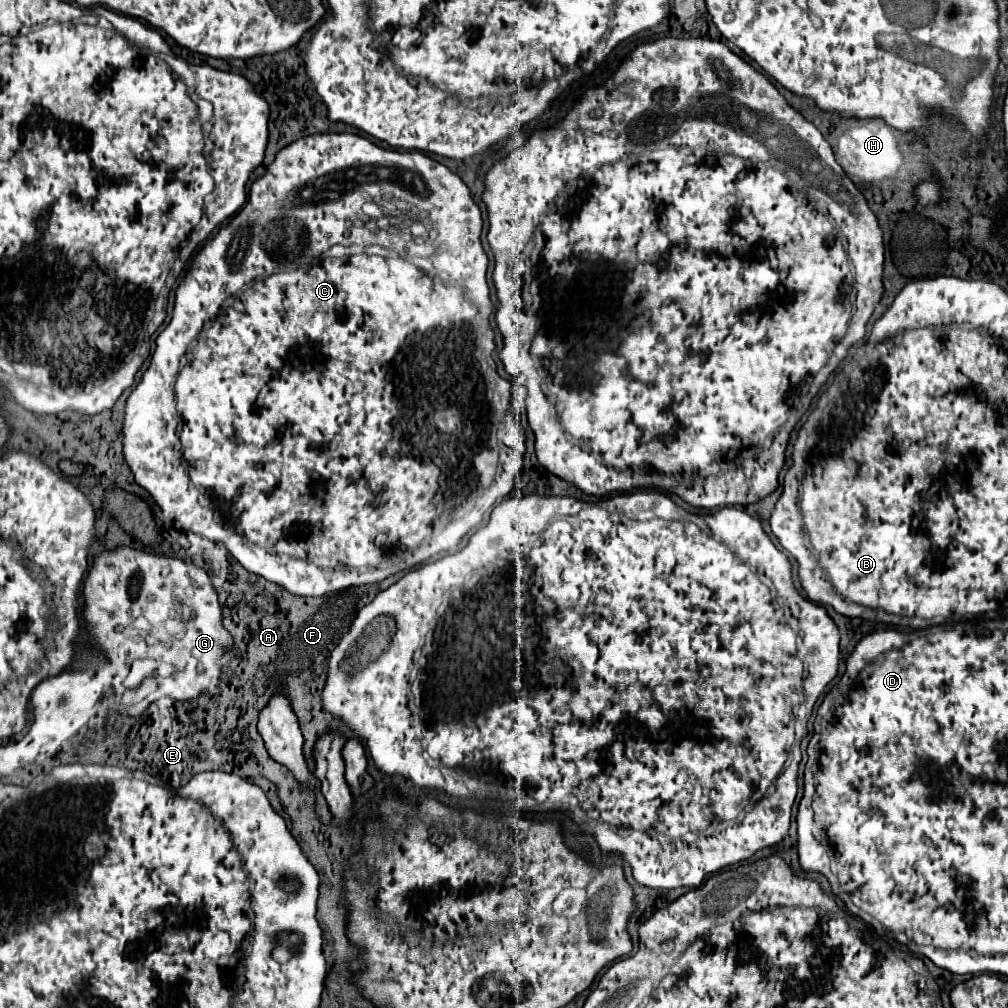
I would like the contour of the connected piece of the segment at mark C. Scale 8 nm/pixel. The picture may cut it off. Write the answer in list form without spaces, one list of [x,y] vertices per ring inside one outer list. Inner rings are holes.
[[[313,134],[285,146],[273,164],[267,166],[265,174],[251,184],[245,206],[193,258],[189,272],[175,291],[171,322],[155,338],[151,364],[125,404],[123,454],[137,484],[159,504],[165,527],[175,526],[176,530],[223,542],[245,570],[277,582],[297,596],[323,596],[353,584],[379,582],[397,572],[407,574],[423,564],[437,562],[437,552],[441,556],[441,550],[455,550],[459,540],[473,526],[481,524],[481,518],[473,518],[473,514],[489,508],[495,500],[491,494],[487,496],[491,490],[481,490],[481,476],[473,466],[473,456],[489,448],[487,440],[491,434],[487,384],[475,356],[477,344],[471,326],[479,314],[481,322],[485,322],[493,312],[485,280],[489,260],[479,240],[481,228],[481,210],[463,180],[421,152],[385,150],[359,134]],[[379,199],[394,199],[394,215],[396,218],[401,215],[401,224],[391,225],[387,230],[356,227],[354,220],[363,216],[374,220],[384,216],[377,203]],[[237,300],[241,306],[225,310],[233,308]]]

